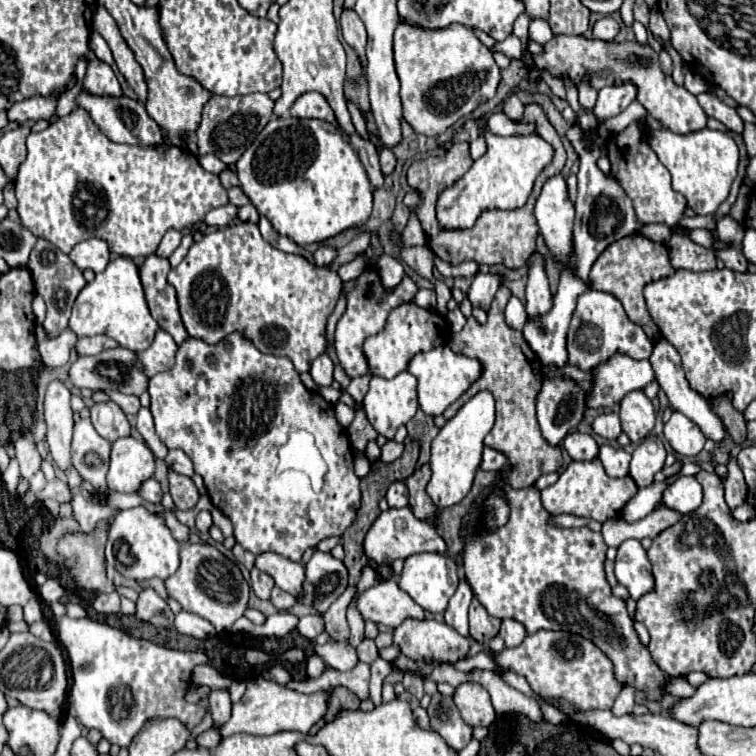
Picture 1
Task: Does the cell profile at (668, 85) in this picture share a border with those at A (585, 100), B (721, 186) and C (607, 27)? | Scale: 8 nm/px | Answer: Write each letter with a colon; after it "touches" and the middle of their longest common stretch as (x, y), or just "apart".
A: touches (589, 86)
B: touches (682, 133)
C: touches (602, 39)

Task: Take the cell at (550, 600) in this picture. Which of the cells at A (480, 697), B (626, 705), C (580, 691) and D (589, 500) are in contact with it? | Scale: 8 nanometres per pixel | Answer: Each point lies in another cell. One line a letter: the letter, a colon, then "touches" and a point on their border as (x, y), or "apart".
A: apart
B: touches (629, 686)
C: touches (587, 639)
D: touches (542, 503)

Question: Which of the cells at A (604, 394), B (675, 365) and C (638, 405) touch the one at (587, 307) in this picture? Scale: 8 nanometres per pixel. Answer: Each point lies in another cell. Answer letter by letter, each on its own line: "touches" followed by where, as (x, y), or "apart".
A: touches (619, 352)
B: touches (651, 349)
C: apart

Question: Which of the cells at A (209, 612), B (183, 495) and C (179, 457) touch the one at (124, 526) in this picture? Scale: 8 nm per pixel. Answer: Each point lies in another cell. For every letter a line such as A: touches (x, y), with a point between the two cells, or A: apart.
A: touches (178, 565)
B: apart
C: apart

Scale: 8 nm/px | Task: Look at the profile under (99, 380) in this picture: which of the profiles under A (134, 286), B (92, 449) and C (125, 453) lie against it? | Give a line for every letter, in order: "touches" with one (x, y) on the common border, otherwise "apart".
A: touches (129, 348)
B: apart
C: apart

